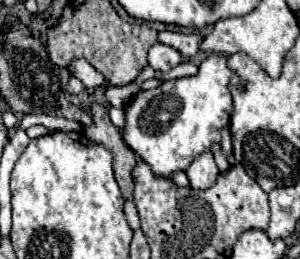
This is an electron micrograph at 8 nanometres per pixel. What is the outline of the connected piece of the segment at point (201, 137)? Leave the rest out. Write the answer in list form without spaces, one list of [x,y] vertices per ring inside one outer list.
[[[213,54],[199,64],[195,76],[167,80],[153,90],[137,92],[125,106],[123,140],[135,156],[149,164],[155,176],[171,178],[179,170],[185,172],[199,154],[211,150],[211,144],[221,142],[221,132],[229,126],[233,114],[233,98],[229,92],[231,74],[227,56]]]

